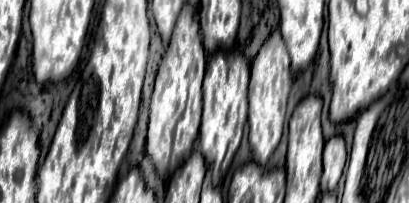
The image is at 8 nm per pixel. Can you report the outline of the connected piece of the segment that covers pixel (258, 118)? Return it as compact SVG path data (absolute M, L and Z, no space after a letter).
M274 31L270 39L262 45L256 59L252 61L252 77L250 77L250 111L248 111L248 125L250 125L250 145L252 155L258 165L266 165L270 155L280 143L284 117L286 117L286 103L292 87L292 73L290 73L290 55L286 53L286 45L282 41L280 31Z

